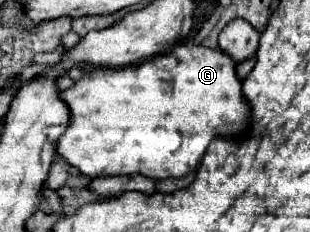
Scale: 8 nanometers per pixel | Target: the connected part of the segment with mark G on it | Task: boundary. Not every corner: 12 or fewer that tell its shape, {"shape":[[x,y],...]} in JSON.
{"shape":[[223,51],[85,71],[57,155],[85,177],[183,177],[239,139]]}

